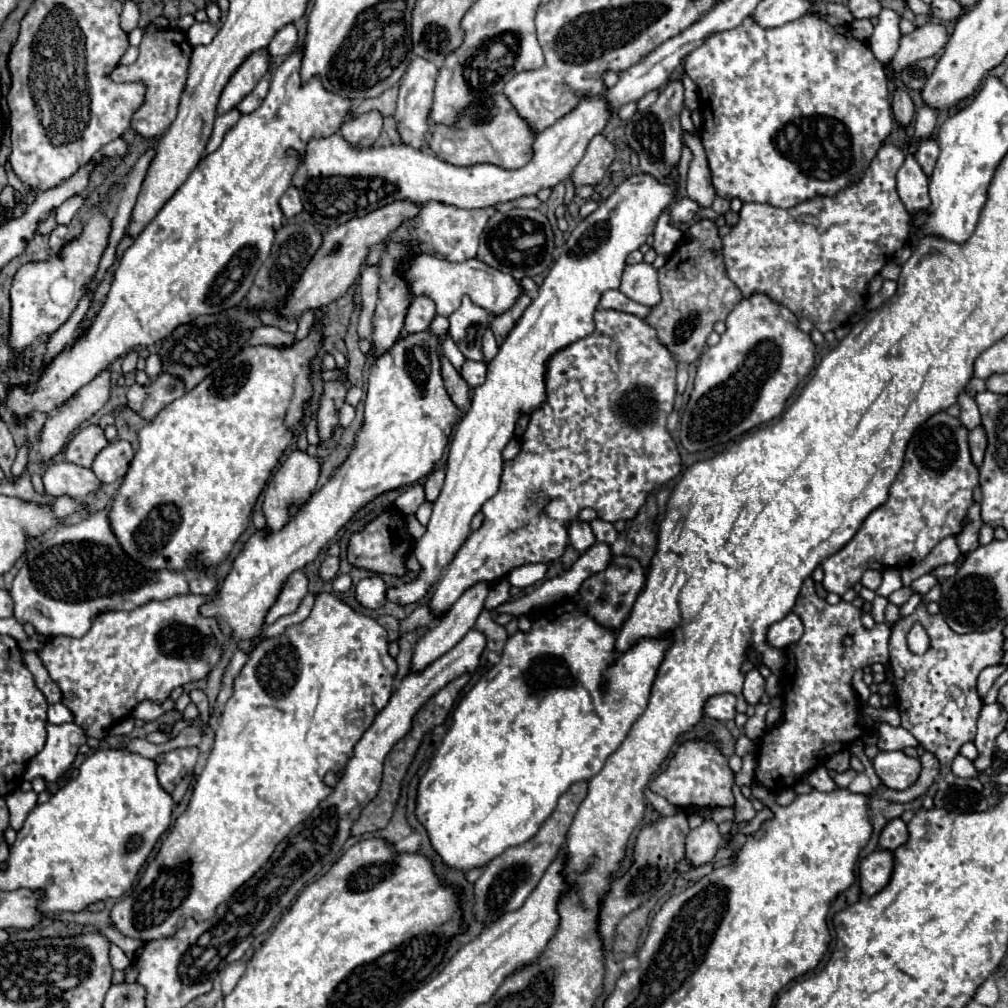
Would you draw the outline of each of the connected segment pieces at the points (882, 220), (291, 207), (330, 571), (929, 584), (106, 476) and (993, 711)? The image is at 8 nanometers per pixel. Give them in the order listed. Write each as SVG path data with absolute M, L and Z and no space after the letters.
M885 142L871 160L863 180L837 192L835 196L815 196L793 208L773 208L771 204L743 204L739 222L723 236L723 260L727 276L737 284L743 298L755 292L789 308L797 318L807 318L819 332L837 330L865 306L869 280L889 262L909 240L909 212L895 190L895 174L905 160L903 148Z
M291 186L283 198L281 198L281 210L285 214L285 218L293 218L297 216L301 210L303 210L303 204L301 204L301 196L299 196L299 190L295 186Z
M329 556L329 558L323 562L323 566L321 566L321 570L319 570L319 576L321 576L323 580L331 580L331 578L337 576L337 572L339 572L339 556Z
M925 574L925 576L917 578L917 580L911 584L911 590L917 592L917 594L927 594L935 584L937 584L937 578L931 576L931 574Z
M115 440L97 454L91 470L103 484L115 482L125 476L133 454L135 454L135 450L131 448L131 444L127 440Z
M999 702L983 704L979 714L979 730L975 738L975 746L979 750L979 758L975 760L975 768L983 772L993 758L995 752L995 738L1001 734L1007 722L1007 712Z

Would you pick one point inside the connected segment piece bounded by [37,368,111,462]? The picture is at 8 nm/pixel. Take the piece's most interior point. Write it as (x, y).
(92, 397)

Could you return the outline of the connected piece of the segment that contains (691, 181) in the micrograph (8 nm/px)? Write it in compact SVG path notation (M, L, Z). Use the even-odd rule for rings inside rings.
M685 134L685 142L693 152L693 160L689 166L689 176L687 176L687 196L693 202L697 202L701 208L709 208L715 198L715 190L711 184L711 172L707 166L703 144L693 134Z

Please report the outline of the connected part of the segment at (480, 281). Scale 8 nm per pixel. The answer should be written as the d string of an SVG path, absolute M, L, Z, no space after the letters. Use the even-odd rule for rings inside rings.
M413 254L411 258L405 258L399 264L399 274L405 280L409 280L415 296L419 294L429 296L437 304L437 314L447 318L461 306L463 296L469 296L473 304L485 308L491 316L501 316L515 304L517 296L525 292L519 280L515 280L505 272L497 272L497 268L489 268L485 262L477 258L455 264L445 258L437 258L429 254Z

